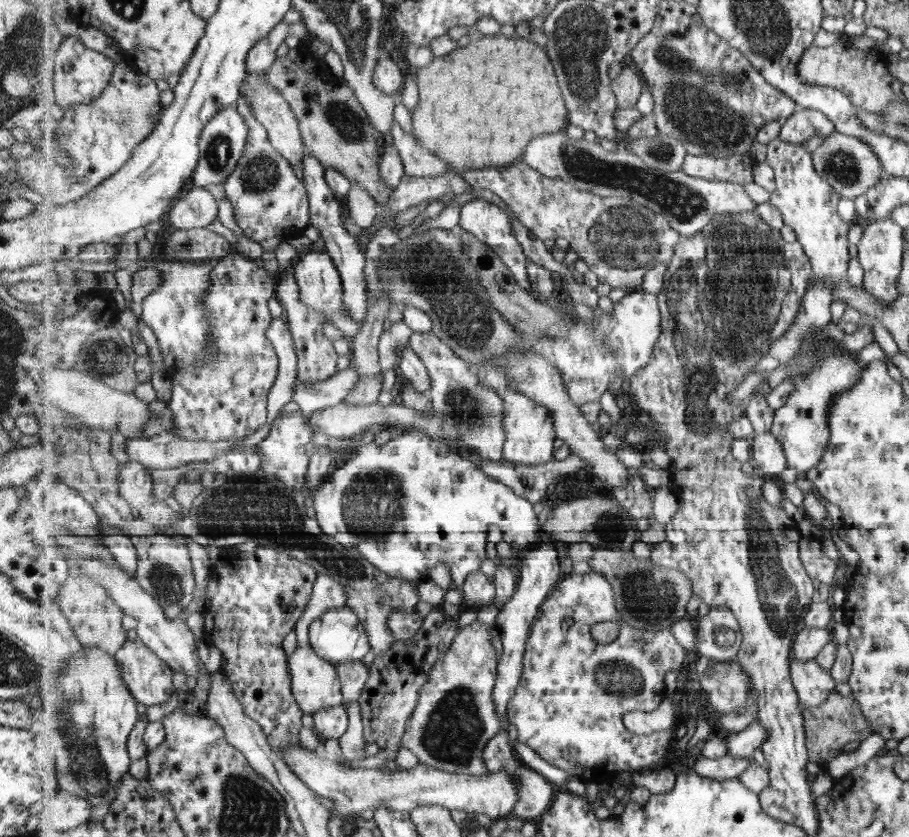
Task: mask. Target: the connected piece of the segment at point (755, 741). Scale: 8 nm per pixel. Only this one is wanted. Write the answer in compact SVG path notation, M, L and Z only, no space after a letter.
M753 706L751 716L753 716L753 724L749 724L745 730L725 738L728 756L733 759L751 759L755 752L761 749L765 738L767 738L765 726L758 722L760 706Z

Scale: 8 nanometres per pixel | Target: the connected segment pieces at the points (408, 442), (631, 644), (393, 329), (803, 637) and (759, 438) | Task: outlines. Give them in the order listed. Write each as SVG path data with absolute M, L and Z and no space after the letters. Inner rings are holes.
M403 432L385 444L373 441L359 444L352 451L345 462L333 468L328 482L311 492L311 504L325 534L339 543L362 549L367 560L389 576L420 584L429 581L431 568L442 562L449 568L451 587L462 589L466 578L478 571L481 562L492 553L492 544L487 541L491 524L497 525L515 556L523 556L544 538L543 530L537 528L537 514L530 500L491 480L487 472L479 470L478 460L451 452L447 444L427 434Z
M592 569L584 574L571 573L568 576L564 576L558 585L552 590L547 600L541 606L539 616L533 623L528 641L527 649L525 649L525 660L523 673L521 676L520 684L517 686L514 698L508 705L507 718L517 727L518 741L521 744L528 745L537 755L543 758L547 763L554 765L557 768L563 769L568 774L576 775L580 777L585 783L595 782L604 783L609 780L612 775L621 773L624 771L632 771L636 768L653 768L655 763L659 763L666 758L667 753L676 748L681 738L680 729L677 727L669 730L659 730L649 735L637 735L633 734L631 730L625 727L624 717L625 714L634 711L642 711L651 713L657 710L661 704L667 698L667 692L665 691L665 674L667 672L679 672L685 659L688 659L688 652L679 644L678 640L675 640L673 632L659 630L659 632L648 632L645 630L639 630L635 626L631 626L629 622L625 622L623 614L619 612L617 601L615 600L615 590L612 584L601 573ZM599 622L615 622L619 624L619 635L617 638L608 644L599 644L593 634L591 634L591 628Z
M403 320L393 323L385 330L380 341L379 360L381 368L385 370L393 369L397 360L401 357L402 346L413 337L414 331Z
M801 627L792 647L793 658L809 661L816 659L823 647L833 640L833 630Z
M772 431L755 434L750 453L753 468L766 477L779 476L789 469L784 446Z

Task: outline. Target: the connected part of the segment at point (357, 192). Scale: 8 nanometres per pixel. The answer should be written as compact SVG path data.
M352 183L347 200L349 215L355 225L364 230L374 224L380 208L367 187L361 183Z

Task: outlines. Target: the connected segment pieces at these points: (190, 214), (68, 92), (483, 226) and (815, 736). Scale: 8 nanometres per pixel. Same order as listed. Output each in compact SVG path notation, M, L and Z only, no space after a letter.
M194 186L175 202L174 207L167 214L171 225L177 229L195 229L209 227L219 216L217 198L205 187Z
M79 36L63 37L63 42L57 42L58 49L55 56L55 99L59 104L61 111L75 106L75 104L91 104L93 100L97 100L105 88L109 86L111 78L113 78L116 61L111 57L87 48L85 44L81 44Z
M473 198L462 206L459 226L471 232L479 241L489 244L490 248L502 258L503 263L514 273L518 284L523 285L523 288L526 288L527 291L531 292L531 295L535 296L535 290L533 290L533 285L531 285L528 276L529 260L525 256L525 252L523 252L523 246L519 244L519 240L517 240L517 236L513 232L513 222L511 222L509 214L503 208L499 208L499 206L491 204L491 202L485 202L482 198Z
M834 693L820 706L805 709L802 716L807 730L806 744L810 747L810 761L819 766L841 754L845 744L853 741L860 742L875 732L863 715L860 704L854 700L853 694L848 698L843 698L841 694Z

